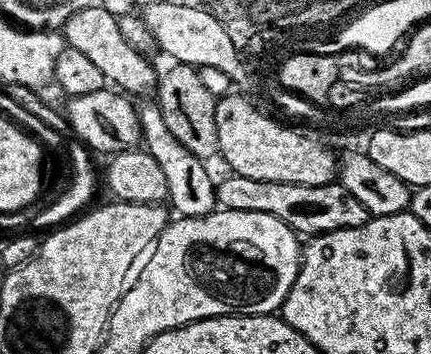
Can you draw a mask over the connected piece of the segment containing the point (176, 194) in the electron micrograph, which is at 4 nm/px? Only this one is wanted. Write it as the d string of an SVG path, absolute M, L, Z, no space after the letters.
M151 102L140 106L139 125L142 127L146 150L156 159L165 174L166 182L169 183L167 195L170 206L172 204L175 209L174 212L182 217L203 217L205 214L214 212L217 207L215 179L212 179L207 171L206 162L202 158L193 155L188 148L177 142L169 127L166 126L158 104Z

